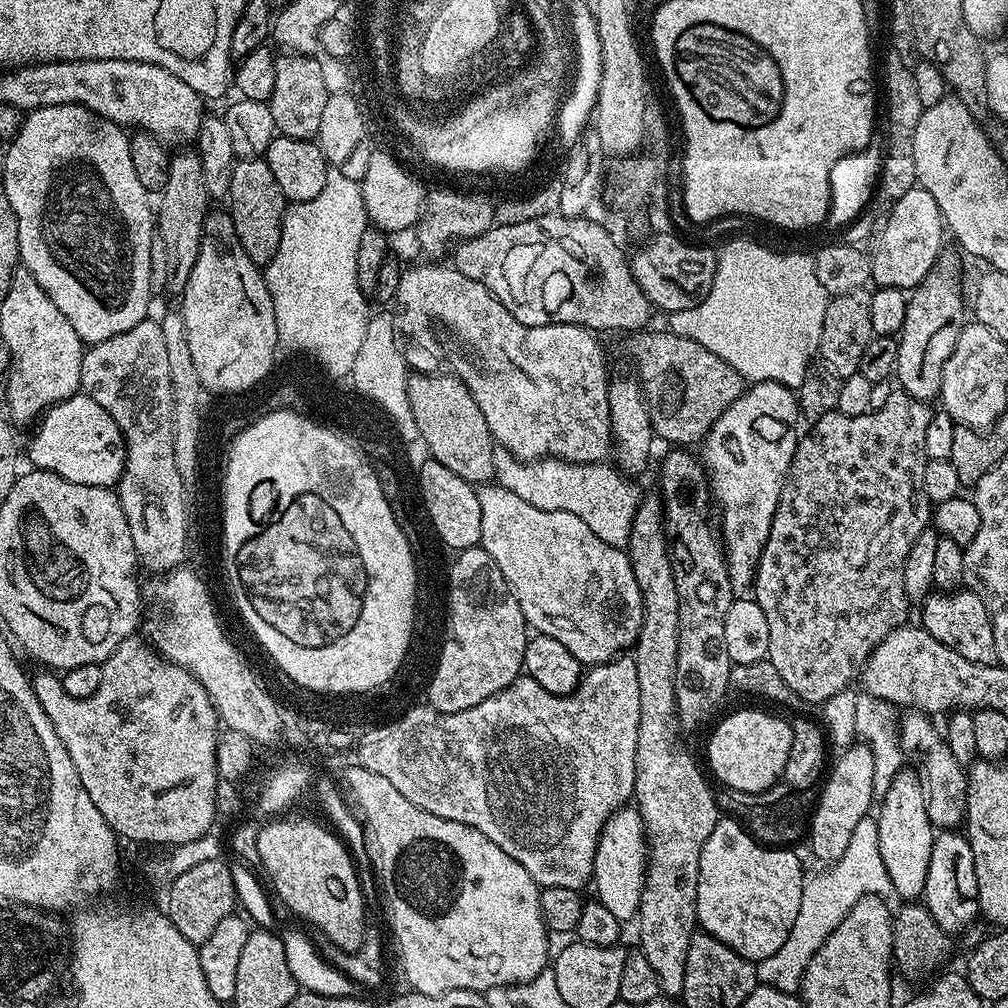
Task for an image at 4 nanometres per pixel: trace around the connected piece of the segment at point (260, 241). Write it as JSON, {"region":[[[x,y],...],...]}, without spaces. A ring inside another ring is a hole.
{"region":[[[259,156],[237,159],[226,200],[227,203],[232,203],[230,205],[232,221],[234,230],[238,230],[242,250],[246,250],[246,254],[250,254],[250,258],[256,264],[268,265],[274,258],[275,252],[279,250],[286,209],[282,186],[278,186],[278,181],[274,178],[268,163]]]}

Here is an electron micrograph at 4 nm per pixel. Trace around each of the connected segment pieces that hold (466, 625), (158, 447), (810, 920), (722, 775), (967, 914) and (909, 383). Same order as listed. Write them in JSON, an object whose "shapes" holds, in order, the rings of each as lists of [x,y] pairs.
{"shapes":[[[[477,546],[461,550],[456,560],[451,578],[456,636],[452,636],[448,652],[444,652],[439,675],[430,682],[432,701],[450,713],[470,710],[478,706],[478,702],[486,702],[486,698],[498,695],[503,688],[520,679],[530,635],[522,606],[518,606],[494,558]]],[[[146,318],[106,342],[91,345],[82,358],[82,378],[80,387],[83,395],[89,396],[106,414],[114,418],[118,430],[124,439],[124,472],[120,475],[118,495],[122,514],[130,526],[130,538],[134,538],[136,559],[149,568],[149,573],[163,574],[172,571],[180,559],[180,553],[186,550],[183,530],[183,512],[180,504],[180,483],[172,462],[171,432],[169,432],[169,408],[171,397],[168,386],[168,365],[166,345],[162,338],[160,321]]],[[[869,814],[858,822],[854,835],[850,837],[850,846],[846,846],[846,854],[834,863],[807,877],[802,886],[802,906],[798,906],[798,918],[794,918],[794,926],[782,942],[778,954],[770,954],[770,958],[756,964],[756,978],[761,985],[777,988],[783,992],[799,993],[800,983],[804,977],[810,958],[830,938],[846,914],[864,896],[883,897],[892,892],[890,874],[886,874],[886,865],[882,863],[882,850],[878,844],[878,822],[875,815]]],[[[744,708],[741,712],[732,712],[712,732],[708,740],[708,764],[712,767],[711,775],[721,781],[723,787],[747,792],[761,792],[771,788],[783,777],[786,758],[790,758],[790,742],[792,741],[792,726],[780,716],[771,716],[768,712],[755,712],[752,708]]],[[[944,830],[933,839],[922,903],[930,910],[930,914],[934,914],[934,922],[938,922],[938,926],[942,926],[942,930],[946,930],[949,934],[957,934],[956,932],[962,931],[967,924],[972,924],[978,920],[980,916],[978,874],[974,874],[974,850],[970,846],[967,835],[956,830]]],[[[941,251],[928,277],[911,289],[906,306],[906,322],[898,333],[900,345],[895,383],[906,394],[925,402],[935,401],[939,397],[944,363],[950,354],[954,354],[954,346],[966,323],[964,296],[960,293],[960,264],[956,261],[957,253],[948,251]]]]}

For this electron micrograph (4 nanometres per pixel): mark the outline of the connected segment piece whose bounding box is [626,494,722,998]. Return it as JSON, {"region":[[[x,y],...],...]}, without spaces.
{"region":[[[645,495],[641,499],[638,510],[634,514],[634,522],[630,526],[630,538],[626,545],[628,559],[632,562],[634,578],[640,587],[642,602],[644,603],[644,621],[640,627],[640,639],[634,645],[634,659],[636,669],[638,670],[638,694],[640,695],[640,722],[638,724],[638,746],[636,747],[636,791],[634,793],[634,804],[638,809],[646,835],[648,837],[648,872],[644,875],[644,889],[640,899],[640,911],[638,921],[640,920],[640,944],[638,951],[644,955],[646,962],[654,969],[654,974],[658,974],[661,993],[668,998],[682,997],[682,978],[686,978],[686,950],[690,950],[690,938],[698,930],[696,922],[696,899],[698,898],[698,862],[702,858],[702,846],[706,846],[706,838],[714,834],[714,826],[722,818],[720,807],[716,805],[716,792],[714,788],[708,785],[709,777],[705,769],[696,765],[696,760],[690,753],[684,749],[682,741],[676,737],[676,724],[678,725],[678,713],[676,711],[676,663],[678,662],[678,590],[674,586],[674,570],[672,569],[672,557],[668,554],[668,533],[664,531],[664,502],[659,495]]]}

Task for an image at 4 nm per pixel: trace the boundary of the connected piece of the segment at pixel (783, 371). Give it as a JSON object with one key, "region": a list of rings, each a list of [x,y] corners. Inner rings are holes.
{"region":[[[732,240],[724,249],[719,249],[710,290],[693,308],[671,313],[670,328],[682,338],[690,338],[698,342],[698,346],[706,346],[710,354],[718,354],[722,362],[734,366],[740,373],[752,372],[753,381],[773,380],[796,390],[802,378],[806,378],[806,370],[820,347],[822,322],[826,318],[829,299],[830,294],[818,278],[816,262],[811,255],[775,252],[752,240]]]}

